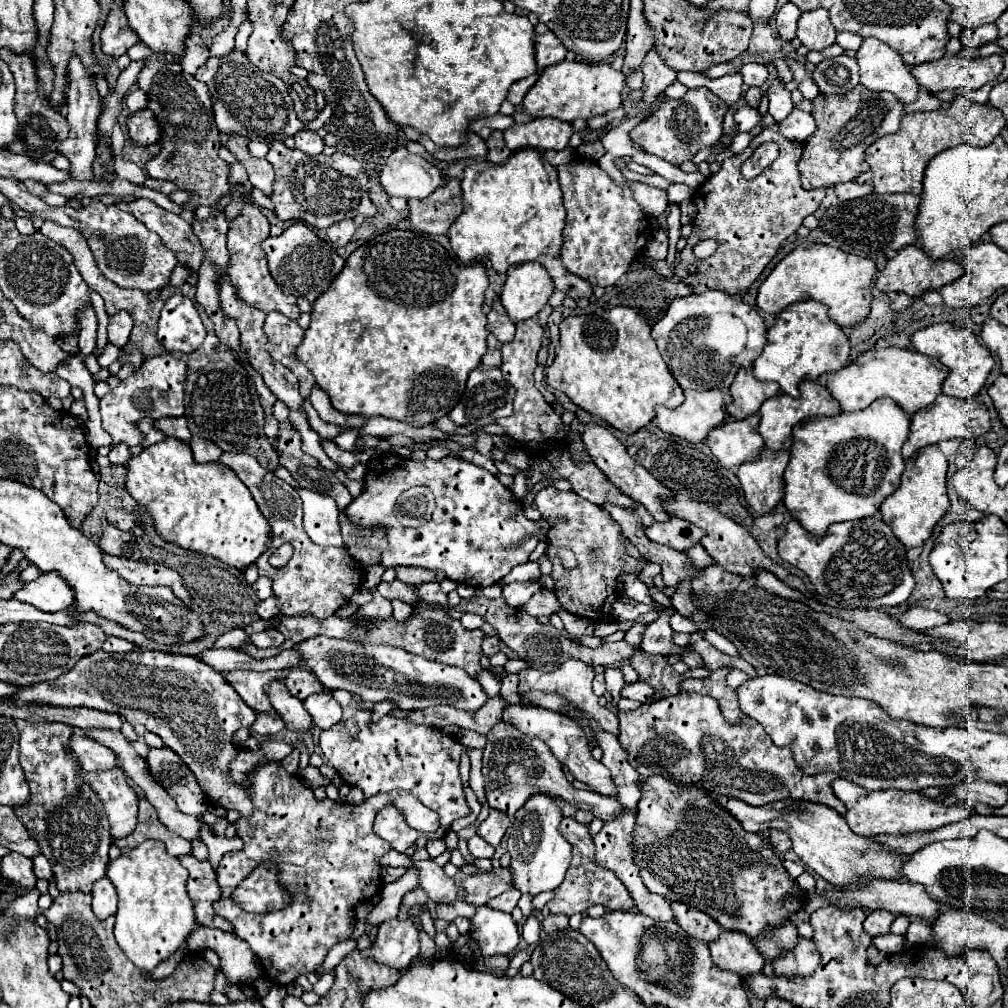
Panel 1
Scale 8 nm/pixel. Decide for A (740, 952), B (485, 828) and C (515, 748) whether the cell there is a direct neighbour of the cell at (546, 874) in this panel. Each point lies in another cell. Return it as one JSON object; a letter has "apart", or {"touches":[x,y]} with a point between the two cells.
{"A":"apart","B":{"touches":[510,826]},"C":{"touches":[531,795]}}

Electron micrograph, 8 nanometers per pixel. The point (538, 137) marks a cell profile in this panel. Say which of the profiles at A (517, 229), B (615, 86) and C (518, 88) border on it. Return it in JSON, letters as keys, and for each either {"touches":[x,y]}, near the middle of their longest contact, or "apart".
{"A":{"touches":[527,147]},"B":{"touches":[553,117]},"C":"apart"}

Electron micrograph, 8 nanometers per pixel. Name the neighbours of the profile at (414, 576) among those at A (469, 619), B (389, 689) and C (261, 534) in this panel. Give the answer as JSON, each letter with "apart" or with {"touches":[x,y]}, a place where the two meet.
{"A":"apart","B":"apart","C":"apart"}

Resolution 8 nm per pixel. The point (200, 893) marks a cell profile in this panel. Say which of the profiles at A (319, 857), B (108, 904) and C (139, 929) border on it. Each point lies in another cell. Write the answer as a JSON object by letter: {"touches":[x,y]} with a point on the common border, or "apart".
{"A":{"touches":[217,899]},"B":"apart","C":{"touches":[187,891]}}

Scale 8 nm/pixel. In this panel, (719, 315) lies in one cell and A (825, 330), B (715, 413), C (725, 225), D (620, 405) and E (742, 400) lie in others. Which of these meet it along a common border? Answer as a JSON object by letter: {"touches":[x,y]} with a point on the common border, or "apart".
{"A":{"touches":[762,348]},"B":{"touches":[706,389]},"C":{"touches":[717,289]},"D":{"touches":[664,360]},"E":{"touches":[736,373]}}

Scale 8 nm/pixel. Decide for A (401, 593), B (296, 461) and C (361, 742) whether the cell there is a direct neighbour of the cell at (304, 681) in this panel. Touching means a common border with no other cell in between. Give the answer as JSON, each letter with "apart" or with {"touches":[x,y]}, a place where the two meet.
{"A":"apart","B":"apart","C":"apart"}

